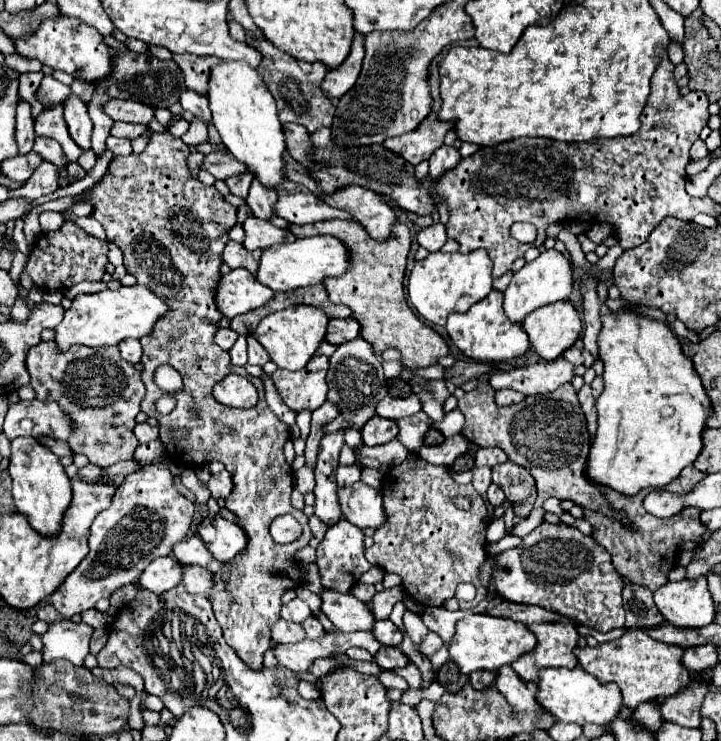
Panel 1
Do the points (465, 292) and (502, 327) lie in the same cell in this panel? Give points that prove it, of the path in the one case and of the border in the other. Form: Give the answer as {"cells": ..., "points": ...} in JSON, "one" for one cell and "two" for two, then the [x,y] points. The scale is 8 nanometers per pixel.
{"cells":"two","points":[[445,327],[447,318],[452,313],[467,312],[477,302],[484,300],[489,295],[489,292],[494,289]]}

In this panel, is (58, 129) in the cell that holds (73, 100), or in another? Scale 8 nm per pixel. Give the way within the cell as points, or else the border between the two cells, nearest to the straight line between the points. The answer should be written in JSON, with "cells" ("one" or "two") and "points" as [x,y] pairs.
{"cells":"two","points":[[62,104],[69,134],[84,151]]}

